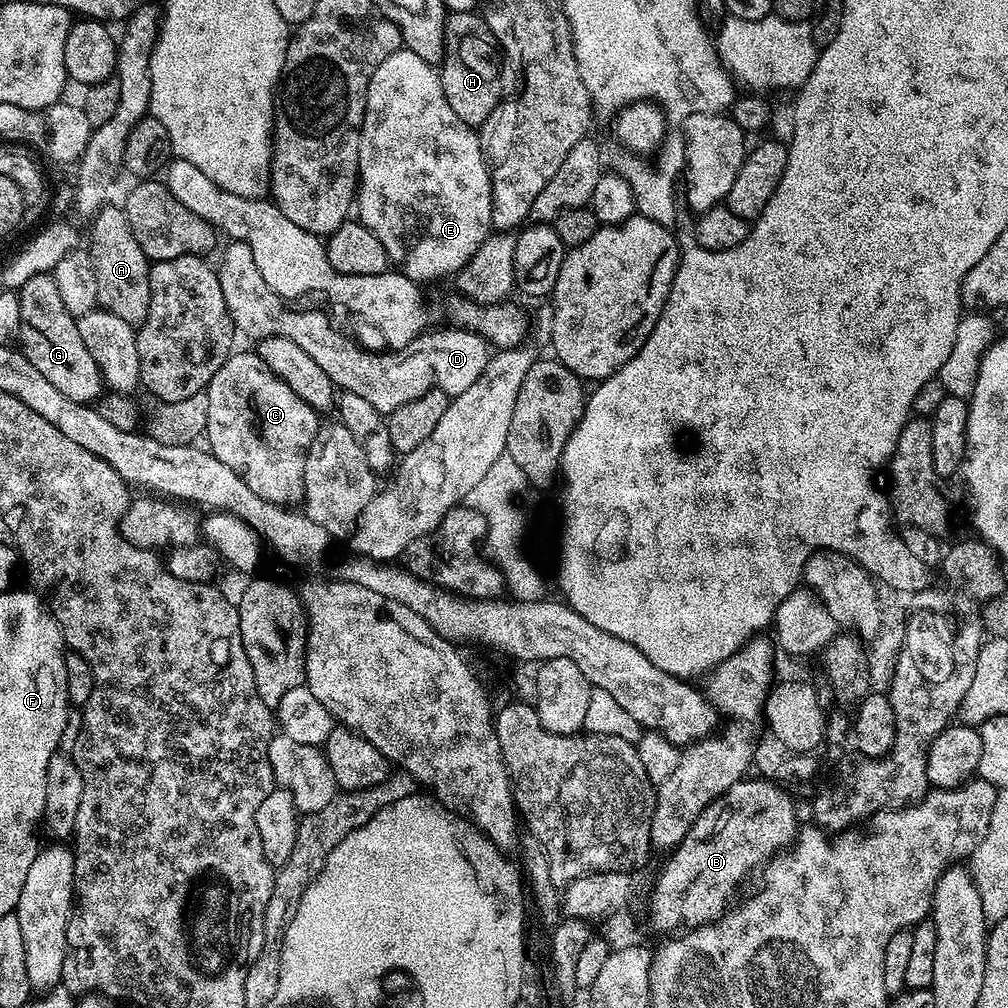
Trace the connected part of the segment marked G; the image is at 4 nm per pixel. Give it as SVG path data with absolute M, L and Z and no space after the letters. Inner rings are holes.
M47 272L34 274L34 278L18 289L18 295L21 310L20 351L57 390L66 394L66 398L74 398L74 402L79 404L89 403L97 395L96 363L94 358L90 358L90 350L86 350L86 342L82 342L82 334L78 334L76 317L66 310L58 295L58 282L54 282Z

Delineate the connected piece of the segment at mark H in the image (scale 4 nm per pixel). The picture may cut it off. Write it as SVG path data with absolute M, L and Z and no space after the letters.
M453 12L447 17L446 31L444 34L444 62L439 65L438 71L442 90L446 94L446 102L450 102L450 110L462 118L462 122L479 126L490 118L490 114L500 105L502 93L500 93L500 60L502 61L502 49L500 43L494 38L487 19L483 15L478 16L473 12Z

